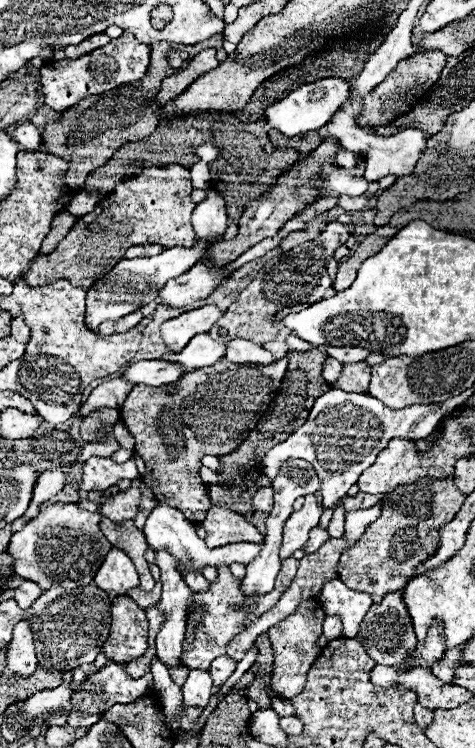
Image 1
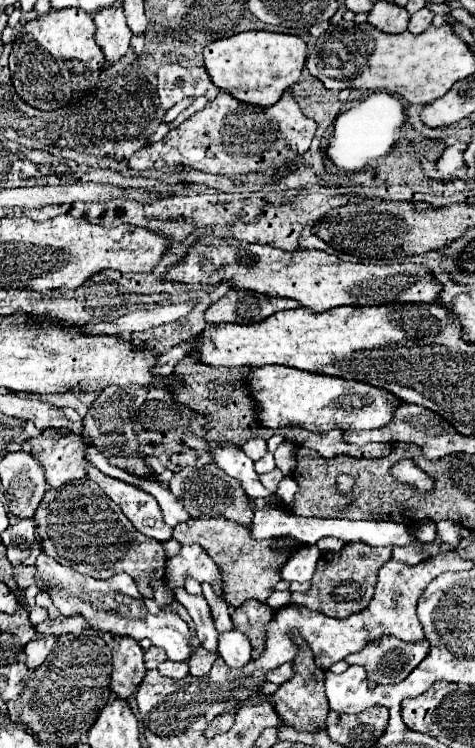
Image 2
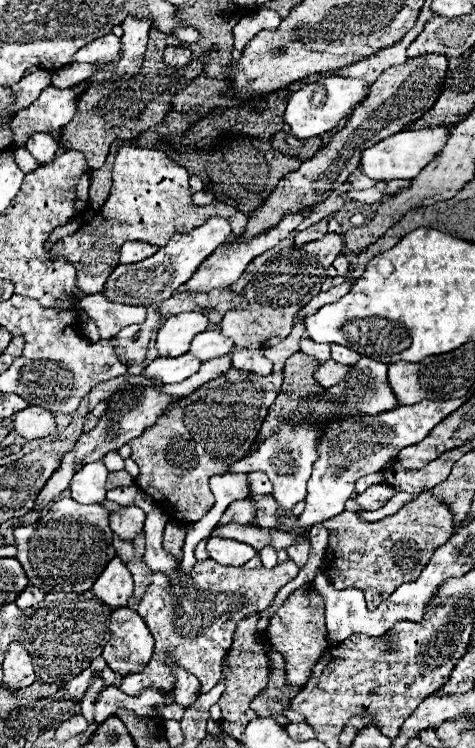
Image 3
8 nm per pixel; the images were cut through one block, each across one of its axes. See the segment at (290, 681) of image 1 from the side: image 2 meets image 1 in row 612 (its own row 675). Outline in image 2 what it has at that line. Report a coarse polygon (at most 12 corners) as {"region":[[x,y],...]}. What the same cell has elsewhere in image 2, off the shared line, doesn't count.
{"region":[[298,630],[294,676],[272,696],[294,728],[326,728],[324,670],[314,664]]}

